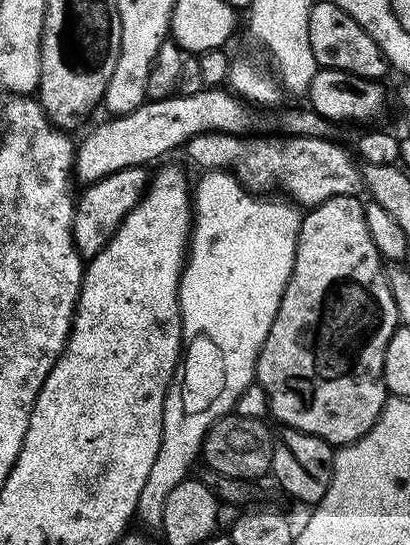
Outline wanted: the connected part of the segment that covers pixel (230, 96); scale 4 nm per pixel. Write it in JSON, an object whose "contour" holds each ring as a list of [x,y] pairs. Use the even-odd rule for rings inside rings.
{"contour":[[[205,87],[202,91],[198,91],[198,95],[186,95],[185,93],[177,92],[175,95],[171,97],[167,97],[166,99],[158,99],[157,101],[150,101],[145,99],[144,102],[134,111],[130,111],[129,113],[121,113],[119,115],[109,116],[107,119],[109,121],[104,121],[101,125],[96,125],[92,130],[89,131],[88,134],[85,135],[81,141],[78,141],[78,144],[74,149],[74,177],[77,182],[84,181],[83,183],[91,183],[97,181],[98,179],[102,179],[106,175],[112,175],[114,171],[120,171],[125,169],[126,167],[139,165],[141,167],[151,166],[151,161],[159,162],[161,159],[159,157],[164,157],[167,153],[172,153],[175,149],[183,150],[185,146],[187,146],[188,141],[198,135],[202,135],[203,133],[235,133],[237,135],[244,135],[249,132],[248,129],[252,124],[256,121],[256,113],[257,110],[253,108],[251,104],[245,98],[237,95],[231,88],[228,87]]]}

